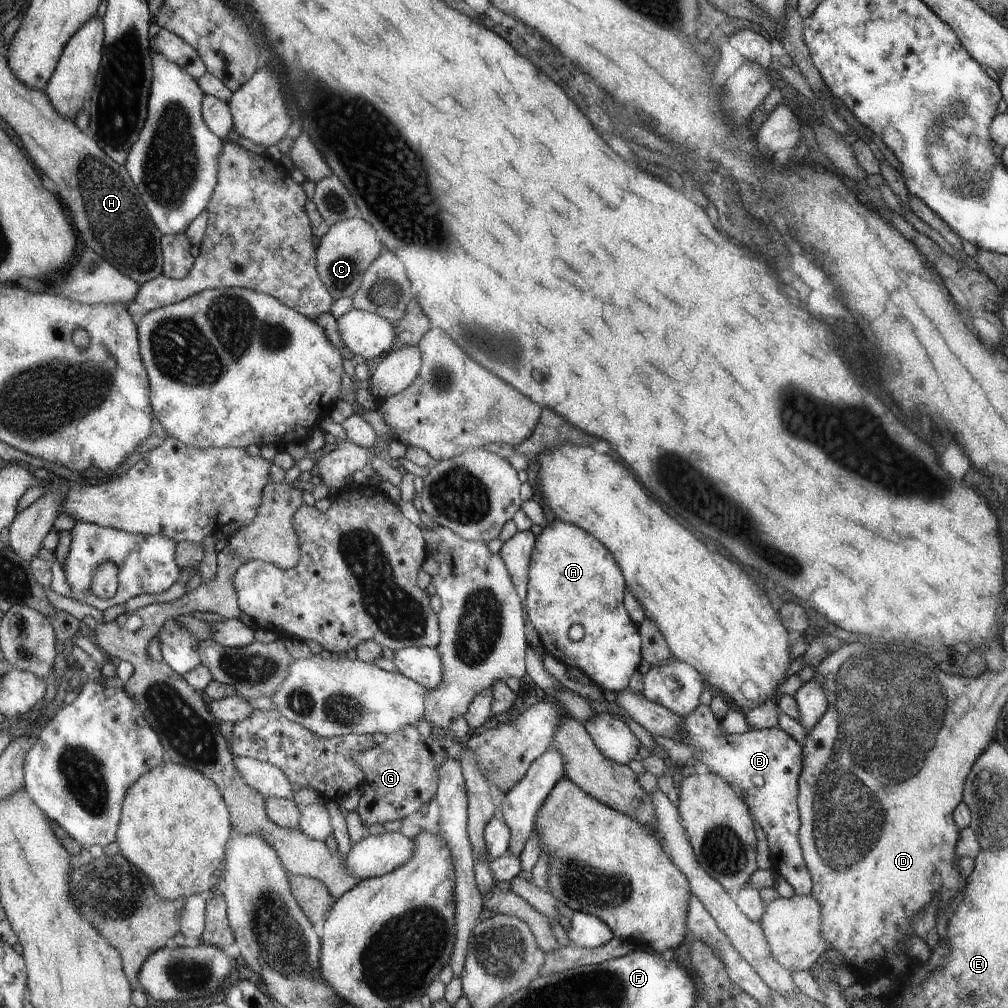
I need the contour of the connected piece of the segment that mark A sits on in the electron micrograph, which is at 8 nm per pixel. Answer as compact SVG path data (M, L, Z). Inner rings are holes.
M554 519L536 537L525 596L528 618L538 631L542 650L566 666L582 670L601 691L626 689L643 659L642 633L629 617L624 592L626 584L616 560L583 528ZM574 624L584 629L579 641L568 636Z

